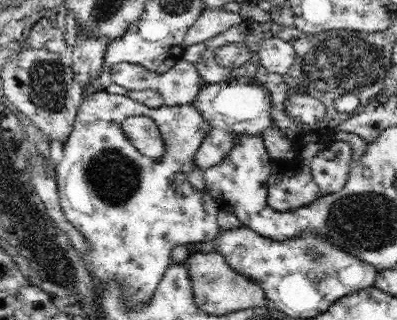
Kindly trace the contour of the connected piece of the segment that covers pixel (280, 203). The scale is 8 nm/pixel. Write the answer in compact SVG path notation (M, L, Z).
M298 157L291 161L273 161L267 178L266 201L277 211L303 207L321 195L309 162Z

